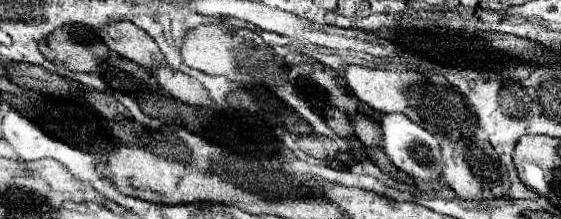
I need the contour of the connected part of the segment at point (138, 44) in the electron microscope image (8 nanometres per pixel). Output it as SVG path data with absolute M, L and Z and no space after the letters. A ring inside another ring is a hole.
M131 21L111 23L111 25L103 27L99 33L101 33L105 45L111 51L119 53L121 57L131 59L133 63L137 63L145 69L153 69L155 63L163 65L163 55L157 47L157 43Z

